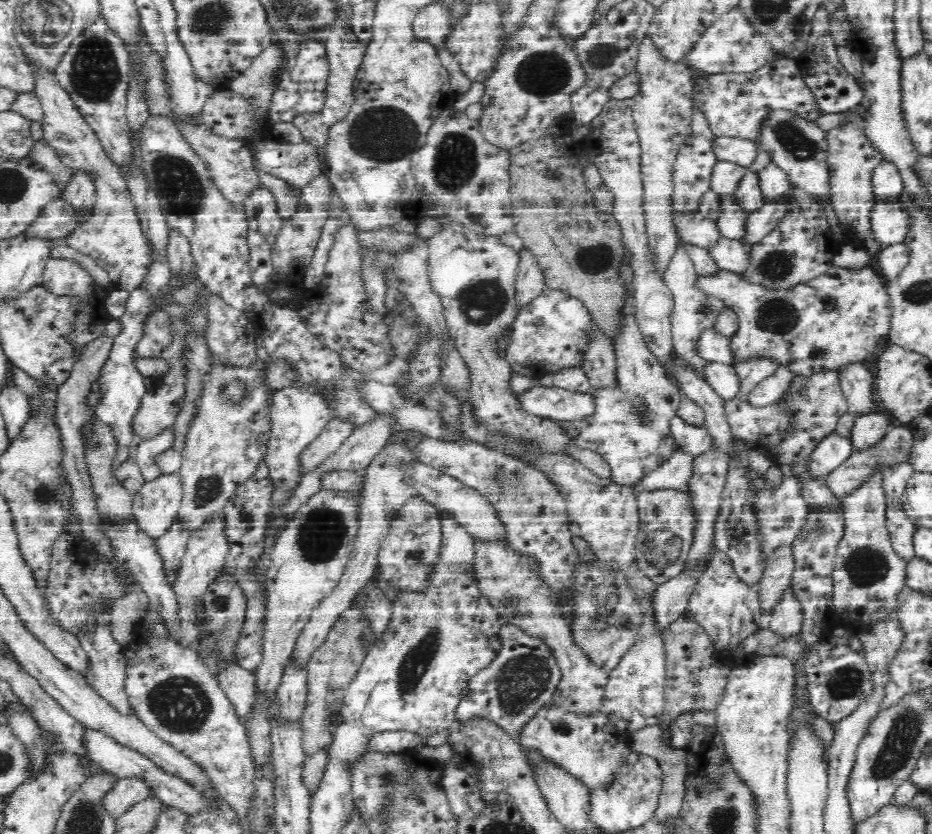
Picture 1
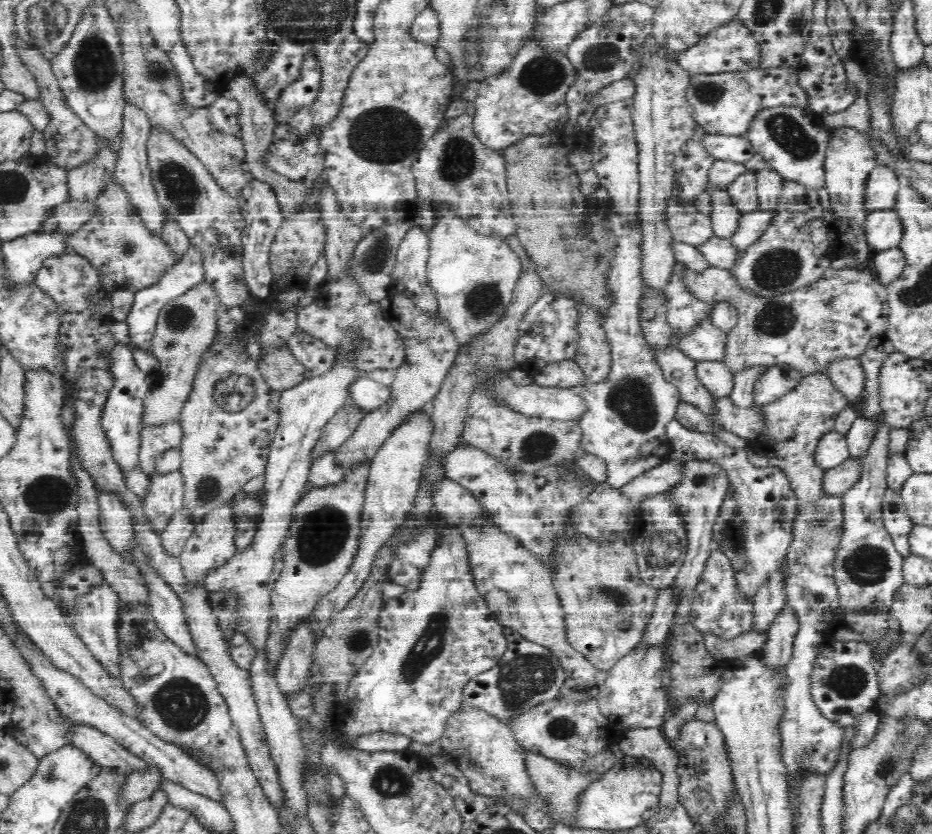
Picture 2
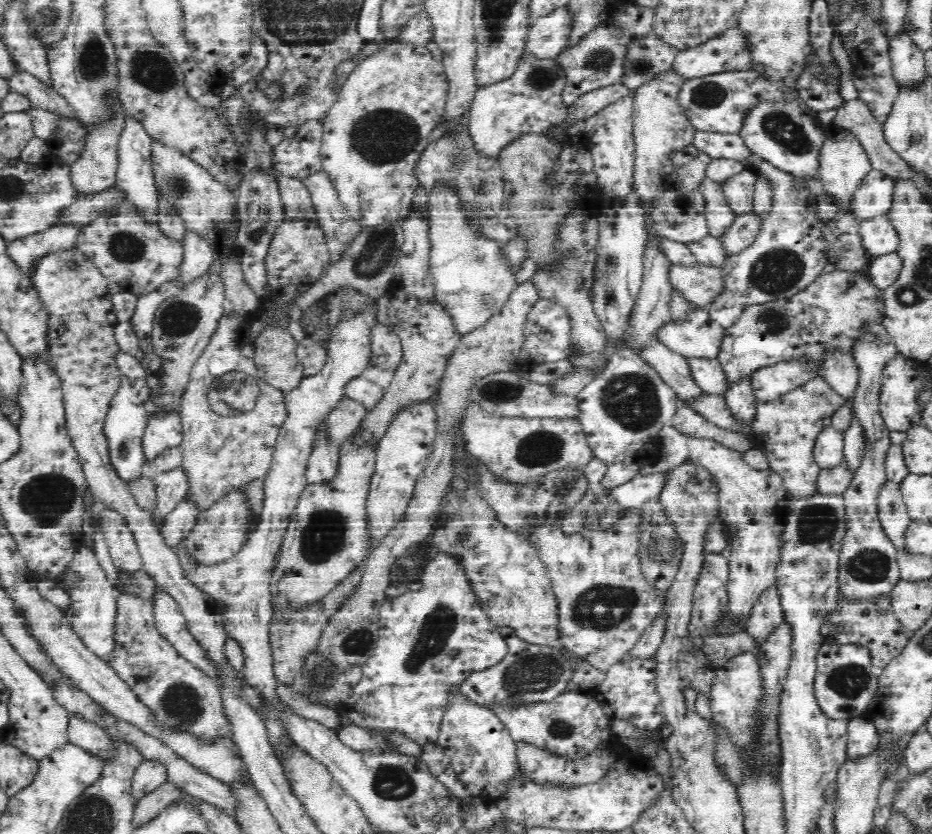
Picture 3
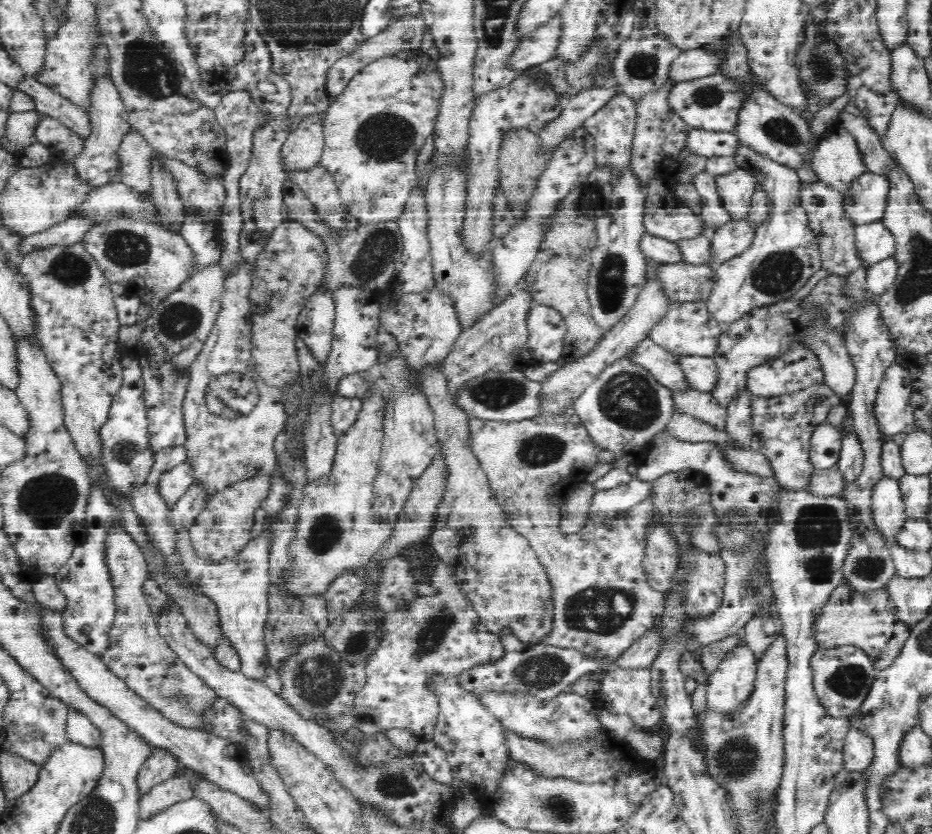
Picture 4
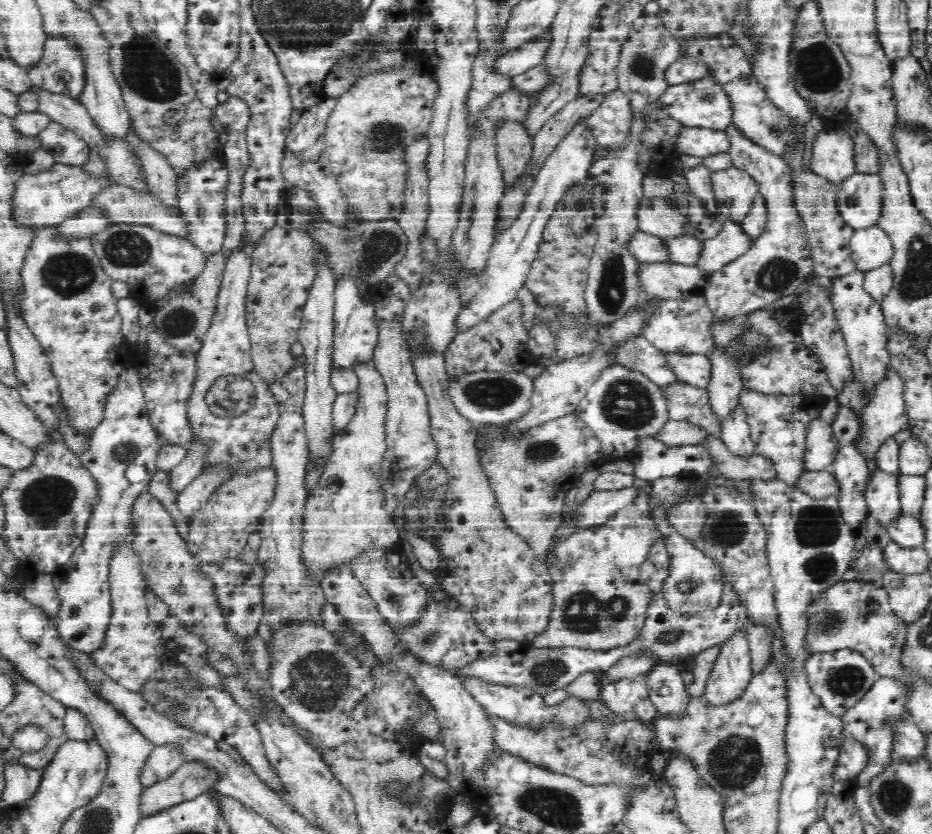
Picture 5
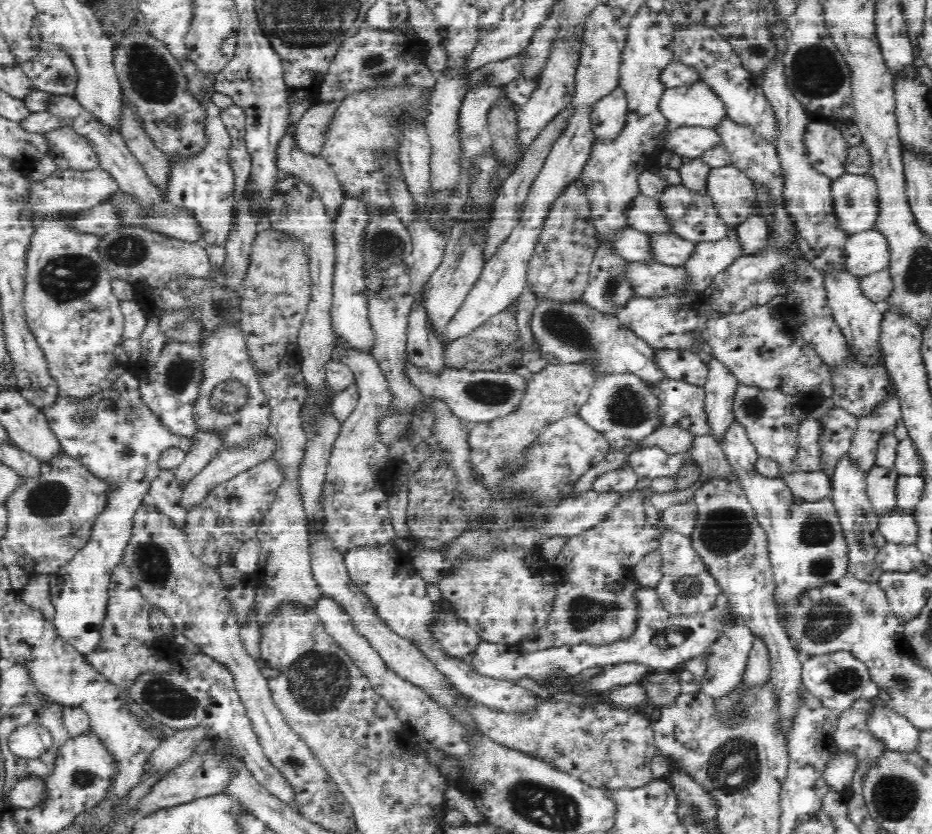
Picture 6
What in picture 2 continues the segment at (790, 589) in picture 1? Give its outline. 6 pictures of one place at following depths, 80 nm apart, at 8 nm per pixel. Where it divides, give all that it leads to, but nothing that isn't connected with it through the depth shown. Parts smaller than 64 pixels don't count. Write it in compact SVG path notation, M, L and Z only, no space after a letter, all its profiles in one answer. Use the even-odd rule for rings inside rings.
M786 602L768 628L768 642L758 655L768 666L787 666L793 651L793 640L799 631L800 617Z

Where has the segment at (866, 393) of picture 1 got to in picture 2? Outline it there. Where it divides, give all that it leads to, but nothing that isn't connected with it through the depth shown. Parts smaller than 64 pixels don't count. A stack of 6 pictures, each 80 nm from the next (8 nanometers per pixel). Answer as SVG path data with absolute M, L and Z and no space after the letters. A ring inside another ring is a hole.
M842 359L832 363L827 368L827 373L832 377L836 388L848 399L849 406L860 410L865 396L867 374L861 360Z

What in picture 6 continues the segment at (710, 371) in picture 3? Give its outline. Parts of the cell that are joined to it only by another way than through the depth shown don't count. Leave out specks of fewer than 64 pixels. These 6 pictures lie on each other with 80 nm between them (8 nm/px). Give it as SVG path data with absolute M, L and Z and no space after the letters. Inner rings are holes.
M659 350L656 362L670 379L704 386L709 366L698 352Z

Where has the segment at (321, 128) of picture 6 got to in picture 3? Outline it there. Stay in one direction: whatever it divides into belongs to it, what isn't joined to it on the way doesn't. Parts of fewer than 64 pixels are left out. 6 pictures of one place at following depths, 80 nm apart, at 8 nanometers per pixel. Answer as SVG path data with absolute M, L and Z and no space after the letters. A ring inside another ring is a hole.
M316 120L308 122L300 136L283 139L272 150L273 169L301 181L323 170L321 163L323 124Z

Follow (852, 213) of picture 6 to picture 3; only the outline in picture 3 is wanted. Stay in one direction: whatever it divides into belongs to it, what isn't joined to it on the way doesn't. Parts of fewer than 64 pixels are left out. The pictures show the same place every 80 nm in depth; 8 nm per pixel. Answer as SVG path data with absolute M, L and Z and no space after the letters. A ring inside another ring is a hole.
M873 168L855 192L855 217L859 221L889 212L895 199L896 179Z

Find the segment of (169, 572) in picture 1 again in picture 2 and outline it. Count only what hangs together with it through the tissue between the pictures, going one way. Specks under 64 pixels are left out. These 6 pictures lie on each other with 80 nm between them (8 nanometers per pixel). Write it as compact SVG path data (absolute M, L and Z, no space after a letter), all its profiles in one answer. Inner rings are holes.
M182 509L172 516L166 530L159 536L163 552L167 556L177 559L182 556L186 542L193 537L195 526L190 522L187 513Z

